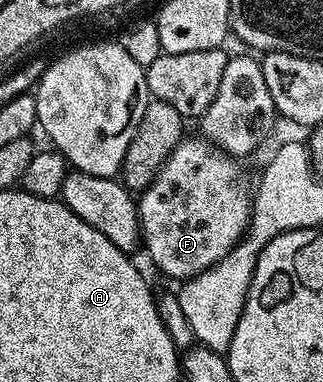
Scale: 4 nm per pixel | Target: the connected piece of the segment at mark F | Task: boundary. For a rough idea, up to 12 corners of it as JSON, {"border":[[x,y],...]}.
{"border":[[201,136],[137,203],[144,249],[181,283],[224,259],[254,208],[239,158]]}

